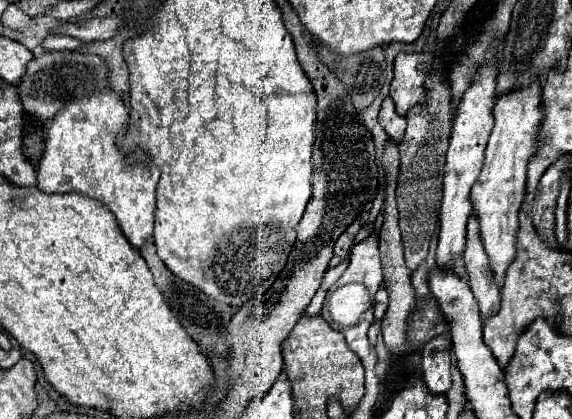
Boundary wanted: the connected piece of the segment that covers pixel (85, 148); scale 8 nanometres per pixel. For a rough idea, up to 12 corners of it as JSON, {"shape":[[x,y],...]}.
{"shape":[[112,89],[48,127],[36,187],[104,203],[128,243],[152,239],[160,170],[126,155]]}

